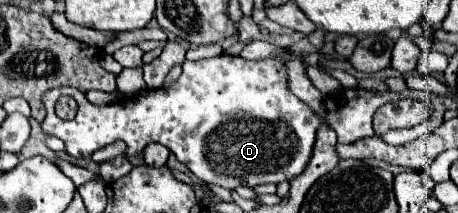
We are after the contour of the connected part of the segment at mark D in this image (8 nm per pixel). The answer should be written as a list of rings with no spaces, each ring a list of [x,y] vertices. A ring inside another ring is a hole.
[[[229,54],[197,62],[185,60],[183,74],[173,86],[147,90],[129,100],[123,96],[111,106],[95,106],[75,88],[55,88],[43,96],[47,116],[41,126],[47,134],[61,138],[65,150],[77,158],[91,156],[95,150],[115,140],[127,144],[125,156],[141,152],[149,142],[159,142],[167,146],[201,182],[233,190],[237,186],[253,188],[267,182],[279,184],[299,176],[311,160],[321,124],[327,124],[337,132],[339,144],[353,144],[375,134],[373,114],[379,106],[407,96],[431,96],[425,98],[425,102],[439,100],[435,94],[421,94],[411,88],[403,92],[341,88],[325,96],[325,114],[319,116],[309,104],[303,104],[287,90],[285,72],[280,68],[285,67],[287,61],[285,58],[266,58],[251,62]],[[61,96],[75,98],[79,110],[73,120],[61,120],[55,114],[55,104]]]

